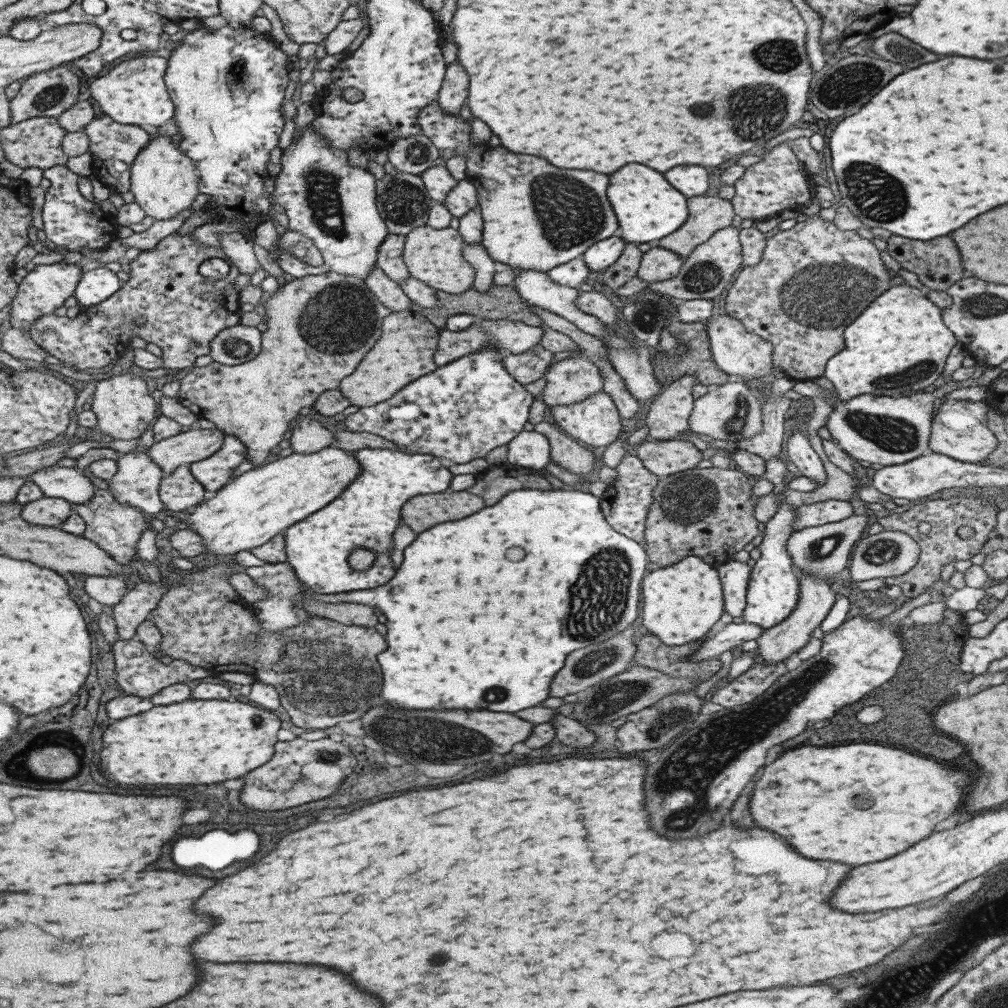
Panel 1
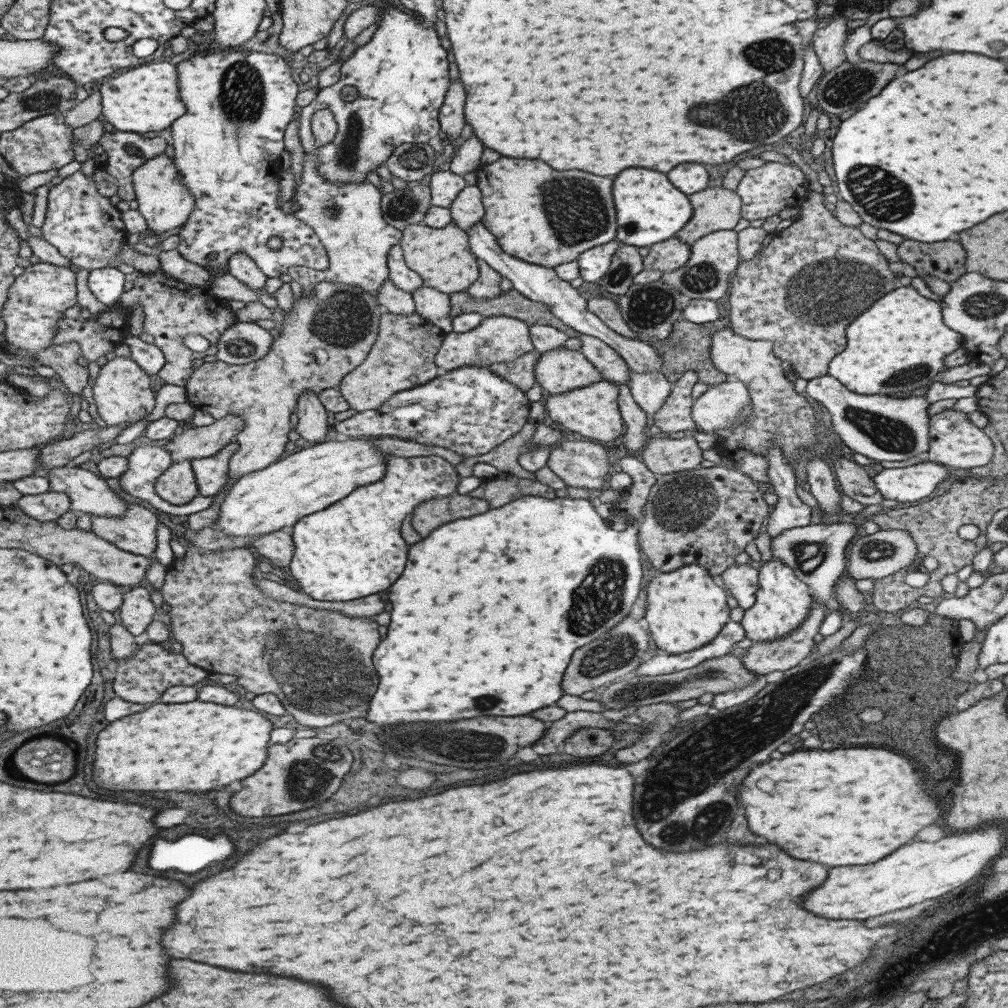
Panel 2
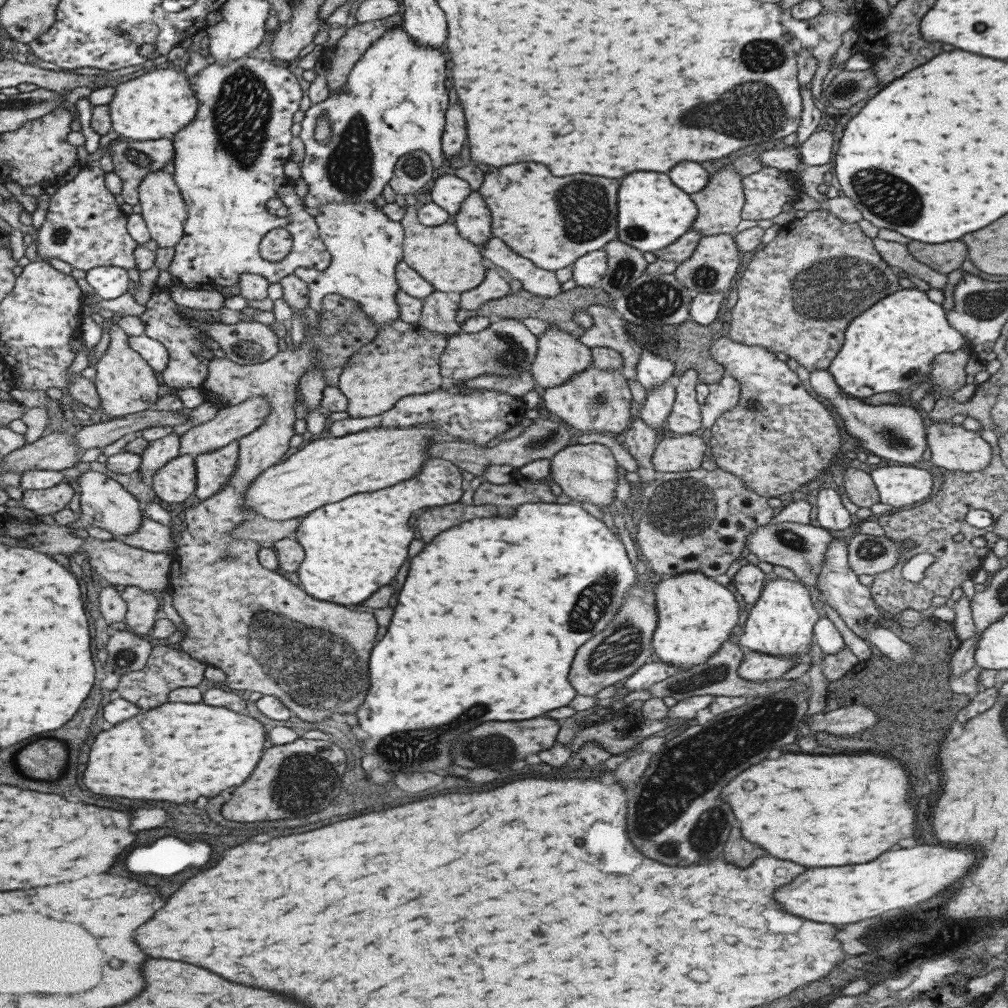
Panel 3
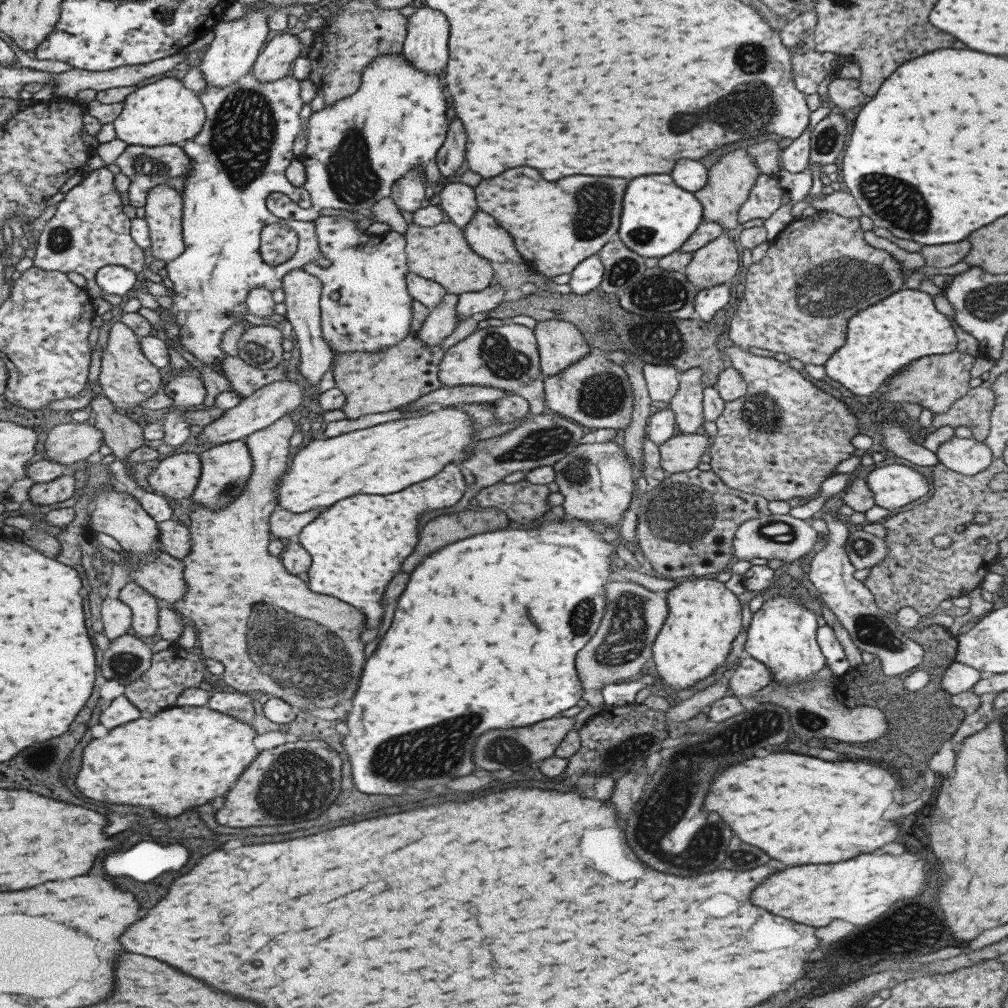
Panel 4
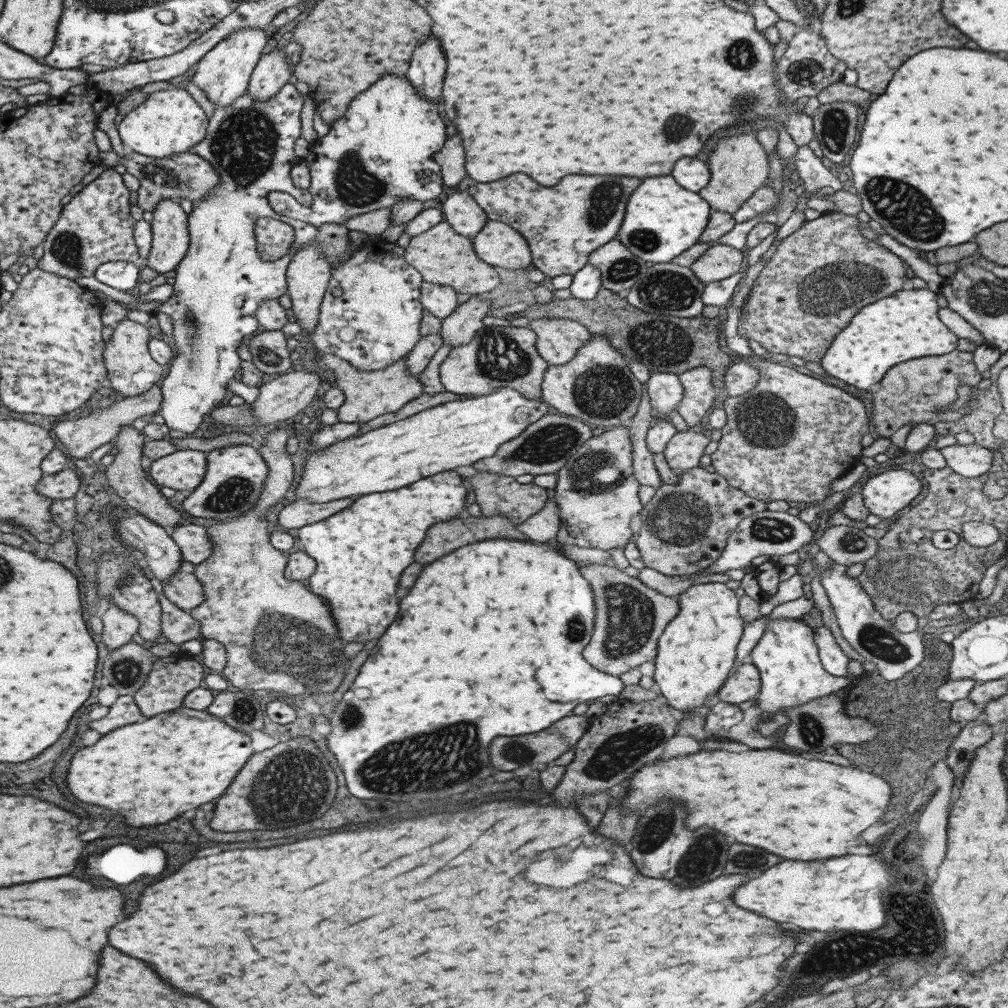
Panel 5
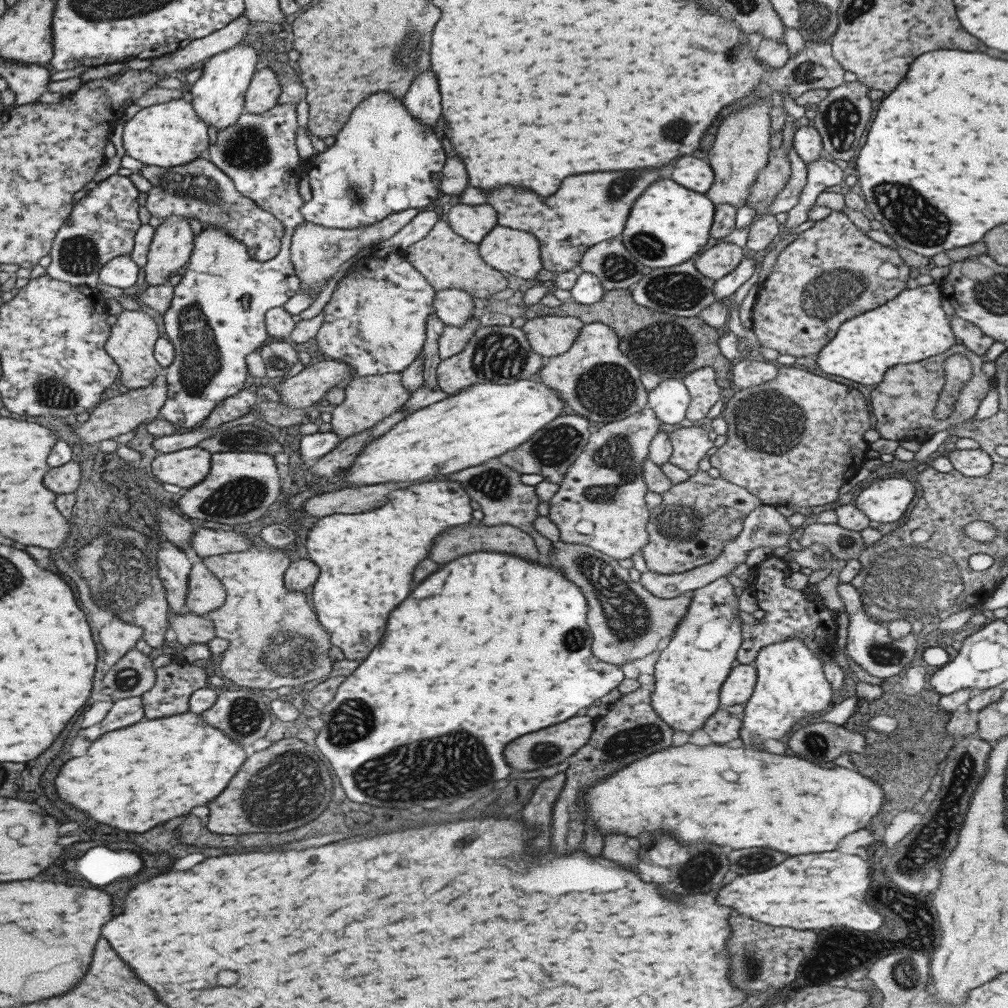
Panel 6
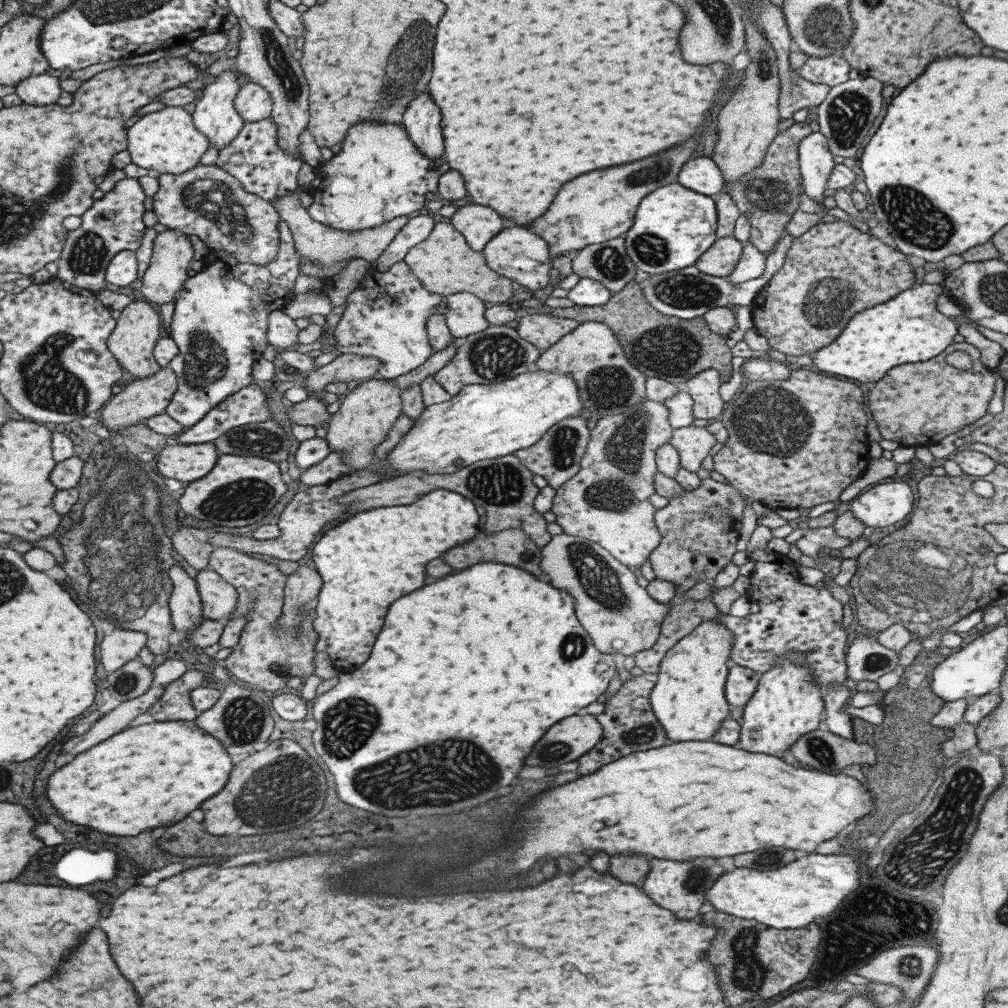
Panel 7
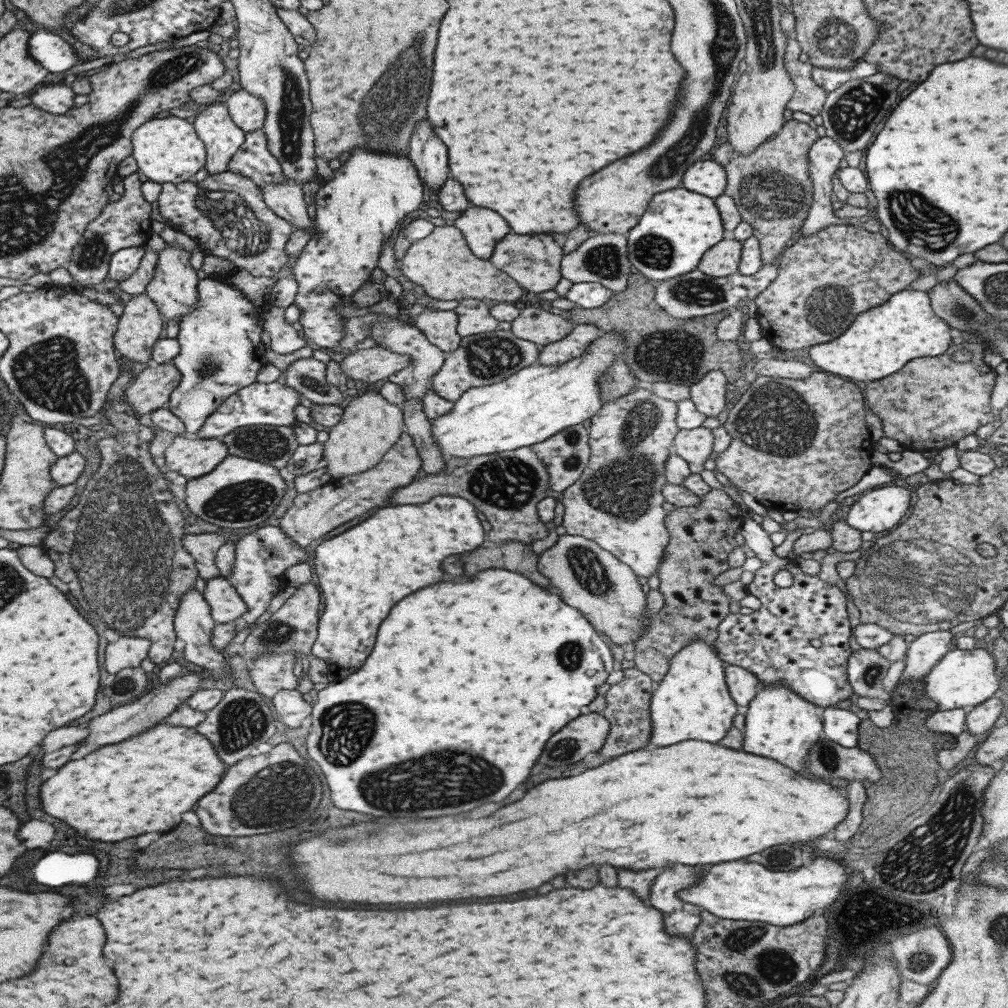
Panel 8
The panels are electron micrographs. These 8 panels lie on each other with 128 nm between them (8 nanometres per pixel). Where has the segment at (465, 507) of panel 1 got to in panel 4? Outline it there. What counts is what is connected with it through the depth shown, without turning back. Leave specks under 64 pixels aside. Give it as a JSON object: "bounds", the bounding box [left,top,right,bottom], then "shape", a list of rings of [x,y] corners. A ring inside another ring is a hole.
{"bounds":[402,508,511,572],"shape":[[[490,508],[480,512],[465,509],[464,511],[437,516],[429,520],[426,525],[422,527],[422,530],[419,533],[420,542],[418,542],[416,550],[410,554],[410,558],[404,562],[402,570],[406,570],[406,572],[414,570],[424,558],[428,558],[428,554],[434,554],[436,550],[440,550],[440,548],[444,548],[444,546],[448,546],[448,544],[452,544],[452,542],[456,542],[456,540],[464,540],[464,538],[468,538],[468,536],[476,536],[476,534],[480,534],[480,532],[500,530],[500,528],[506,528],[506,526],[509,525],[511,525],[511,522],[507,517],[507,514],[496,508]]]}

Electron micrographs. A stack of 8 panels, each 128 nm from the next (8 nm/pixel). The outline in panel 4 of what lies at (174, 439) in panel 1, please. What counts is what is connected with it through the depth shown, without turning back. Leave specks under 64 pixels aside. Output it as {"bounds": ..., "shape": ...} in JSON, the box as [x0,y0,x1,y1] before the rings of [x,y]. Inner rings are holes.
{"bounds":[194,378,304,445],"shape":[[[287,378],[268,383],[268,385],[259,388],[250,396],[244,397],[234,408],[226,410],[222,414],[222,418],[214,420],[212,424],[208,424],[202,430],[197,429],[194,437],[198,444],[216,442],[219,445],[244,440],[248,435],[274,424],[278,418],[282,418],[296,410],[302,404],[302,400],[304,400],[304,386],[300,386],[299,383],[291,382]]]}

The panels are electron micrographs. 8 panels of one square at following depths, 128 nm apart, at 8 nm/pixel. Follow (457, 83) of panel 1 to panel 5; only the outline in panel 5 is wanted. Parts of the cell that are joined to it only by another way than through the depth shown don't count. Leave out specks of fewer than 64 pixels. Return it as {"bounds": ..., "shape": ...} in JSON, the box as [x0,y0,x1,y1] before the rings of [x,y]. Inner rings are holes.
{"bounds":[435,134,466,188],"shape":[[[454,134],[435,154],[435,161],[442,169],[442,178],[446,186],[454,188],[466,178],[464,170],[464,148],[460,144],[460,136]]]}

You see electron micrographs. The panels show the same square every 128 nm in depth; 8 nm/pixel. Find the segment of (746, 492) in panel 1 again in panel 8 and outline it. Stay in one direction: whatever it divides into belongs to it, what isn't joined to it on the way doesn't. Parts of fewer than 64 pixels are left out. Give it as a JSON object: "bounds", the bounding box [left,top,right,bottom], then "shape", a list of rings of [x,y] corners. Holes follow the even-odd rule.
{"bounds":[632,489,745,684],"shape":[[[712,489],[708,494],[700,496],[698,506],[677,507],[676,510],[668,512],[668,516],[664,519],[670,531],[670,542],[666,546],[666,552],[664,552],[664,558],[660,562],[657,573],[660,581],[659,590],[664,594],[665,604],[658,613],[648,619],[646,631],[640,639],[636,640],[632,648],[635,667],[652,678],[655,684],[659,684],[666,676],[669,662],[674,658],[674,654],[686,644],[694,640],[704,640],[706,644],[716,646],[720,622],[731,613],[730,598],[722,591],[722,586],[712,582],[715,582],[720,574],[730,567],[728,558],[737,546],[734,537],[745,521],[734,500],[719,489]]]}

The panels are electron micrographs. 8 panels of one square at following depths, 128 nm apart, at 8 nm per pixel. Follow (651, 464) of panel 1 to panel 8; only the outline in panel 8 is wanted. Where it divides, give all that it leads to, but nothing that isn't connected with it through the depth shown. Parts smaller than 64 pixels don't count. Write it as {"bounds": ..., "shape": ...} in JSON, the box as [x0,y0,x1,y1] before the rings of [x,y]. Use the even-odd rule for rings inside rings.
{"bounds":[673,427,713,475],"shape":[[[706,427],[679,429],[673,440],[673,450],[688,463],[690,471],[697,475],[704,472],[704,463],[710,458],[713,445],[712,429]]]}

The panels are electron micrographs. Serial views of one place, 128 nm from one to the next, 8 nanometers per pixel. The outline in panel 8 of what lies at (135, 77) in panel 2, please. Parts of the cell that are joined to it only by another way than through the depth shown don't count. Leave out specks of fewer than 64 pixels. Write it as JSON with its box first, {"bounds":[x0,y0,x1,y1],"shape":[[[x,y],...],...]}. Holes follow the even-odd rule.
{"bounds":[131,115,207,185],"shape":[[[174,115],[154,118],[139,126],[132,134],[132,148],[131,155],[137,162],[138,171],[161,185],[164,182],[182,184],[192,180],[207,161],[206,146],[198,138],[194,125]]]}

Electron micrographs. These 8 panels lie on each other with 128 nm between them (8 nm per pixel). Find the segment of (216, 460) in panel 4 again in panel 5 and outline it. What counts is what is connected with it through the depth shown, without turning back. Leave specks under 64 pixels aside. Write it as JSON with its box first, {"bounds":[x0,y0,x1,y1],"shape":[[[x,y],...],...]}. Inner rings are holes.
{"bounds":[180,446,268,521],"shape":[[[228,446],[211,450],[206,460],[205,478],[180,505],[181,510],[186,510],[191,516],[219,521],[250,512],[258,504],[268,479],[268,465],[260,451],[253,446]]]}

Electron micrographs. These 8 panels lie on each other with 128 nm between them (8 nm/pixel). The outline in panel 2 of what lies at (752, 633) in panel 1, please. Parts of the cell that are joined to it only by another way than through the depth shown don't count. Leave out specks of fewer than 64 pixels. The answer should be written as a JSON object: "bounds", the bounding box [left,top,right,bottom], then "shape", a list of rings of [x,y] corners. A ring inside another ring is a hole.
{"bounds":[636,620,746,676],"shape":[[[730,620],[716,639],[706,646],[684,654],[659,654],[640,665],[636,670],[636,676],[660,676],[694,668],[700,662],[730,653],[737,642],[745,637],[746,630],[741,623]]]}

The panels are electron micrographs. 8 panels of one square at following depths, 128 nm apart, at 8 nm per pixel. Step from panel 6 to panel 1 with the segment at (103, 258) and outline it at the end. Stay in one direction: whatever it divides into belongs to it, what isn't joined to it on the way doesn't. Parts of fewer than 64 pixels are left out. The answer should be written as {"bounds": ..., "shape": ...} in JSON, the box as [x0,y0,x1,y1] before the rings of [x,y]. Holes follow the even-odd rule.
{"bounds":[42,165,119,252],"shape":[[[66,165],[52,166],[43,170],[43,178],[50,180],[50,187],[45,192],[42,221],[46,239],[57,247],[64,247],[68,252],[78,252],[80,248],[90,251],[102,251],[112,241],[119,239],[117,216],[104,212],[100,202],[86,199],[78,189],[79,175],[70,171]]]}

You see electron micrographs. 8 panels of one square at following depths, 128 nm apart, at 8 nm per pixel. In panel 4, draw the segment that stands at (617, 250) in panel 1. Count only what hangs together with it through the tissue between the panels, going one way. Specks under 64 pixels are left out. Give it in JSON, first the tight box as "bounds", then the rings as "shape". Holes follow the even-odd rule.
{"bounds":[569,253,605,297],"shape":[[[598,253],[588,256],[588,258],[584,258],[582,261],[571,273],[569,283],[571,292],[578,294],[580,297],[590,294],[590,292],[599,288],[603,282],[605,270]]]}

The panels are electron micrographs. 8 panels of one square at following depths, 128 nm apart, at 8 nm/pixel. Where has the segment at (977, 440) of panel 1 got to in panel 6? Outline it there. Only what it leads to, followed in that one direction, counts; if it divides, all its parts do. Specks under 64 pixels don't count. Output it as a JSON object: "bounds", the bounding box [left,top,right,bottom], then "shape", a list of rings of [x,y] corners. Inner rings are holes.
{"bounds":[946,448,993,477],"shape":[[[982,448],[953,450],[946,454],[952,466],[967,477],[982,477],[993,467],[992,457]]]}

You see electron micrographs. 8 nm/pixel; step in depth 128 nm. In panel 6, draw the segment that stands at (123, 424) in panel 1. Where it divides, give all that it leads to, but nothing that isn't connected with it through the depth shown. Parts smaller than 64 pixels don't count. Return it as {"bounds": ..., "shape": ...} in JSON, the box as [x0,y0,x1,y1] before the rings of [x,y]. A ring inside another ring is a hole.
{"bounds":[105,309,164,389],"shape":[[[124,309],[117,316],[116,323],[111,327],[105,350],[118,364],[119,379],[122,385],[128,389],[144,388],[150,385],[157,376],[164,374],[163,367],[158,364],[153,353],[159,338],[158,324],[150,314],[142,311],[142,309]]]}

